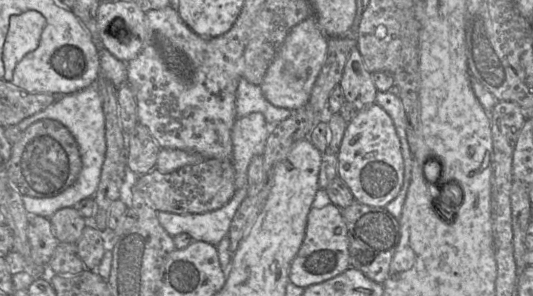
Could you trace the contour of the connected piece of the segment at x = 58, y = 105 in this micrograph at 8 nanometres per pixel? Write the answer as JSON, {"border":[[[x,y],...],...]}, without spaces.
{"border":[[[95,84],[77,92],[63,95],[42,111],[29,116],[16,126],[22,132],[31,124],[42,120],[52,119],[62,123],[74,136],[81,156],[82,168],[75,180],[67,189],[52,197],[22,196],[22,201],[29,215],[50,218],[56,211],[65,207],[74,207],[79,201],[93,197],[99,181],[106,154],[105,116],[101,94]]]}

